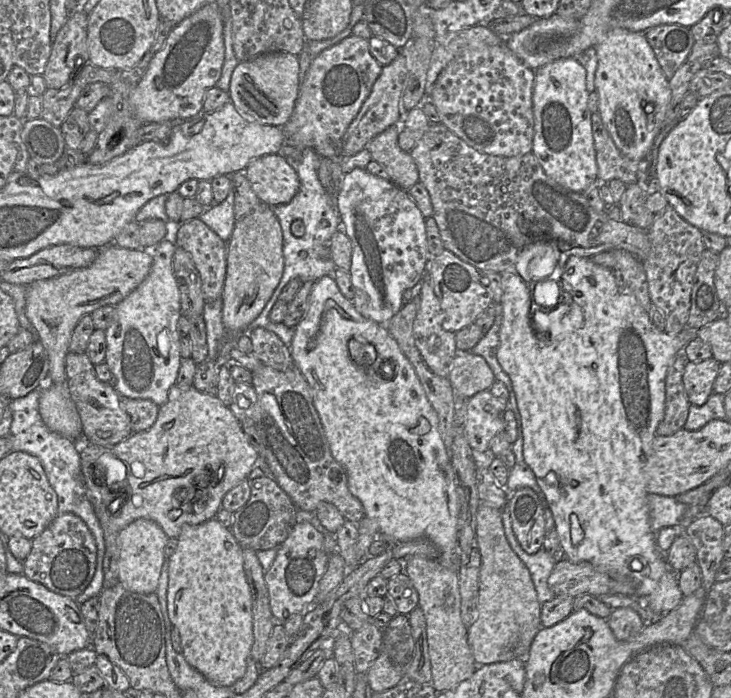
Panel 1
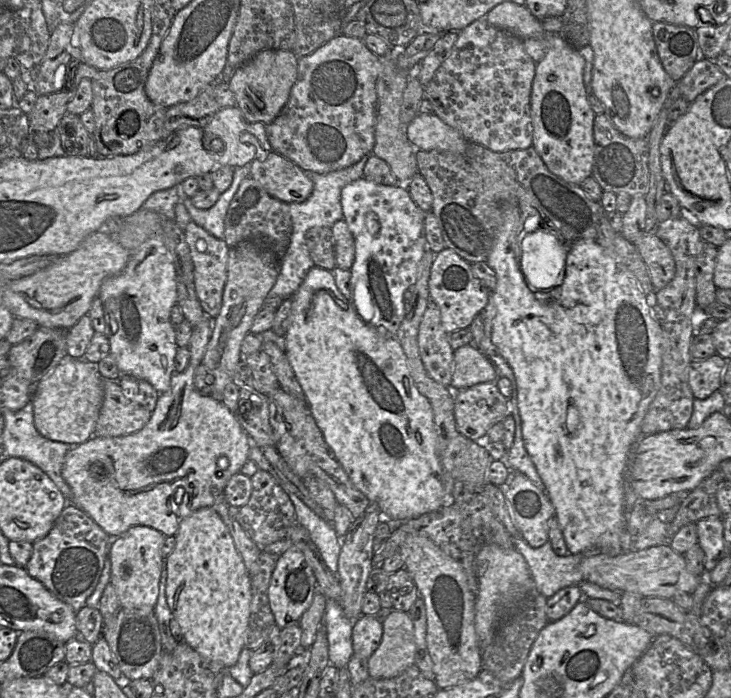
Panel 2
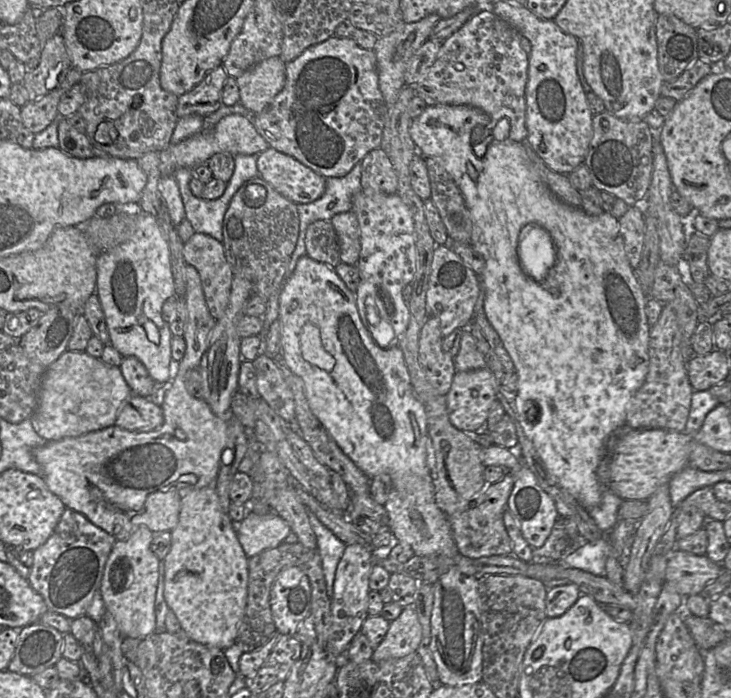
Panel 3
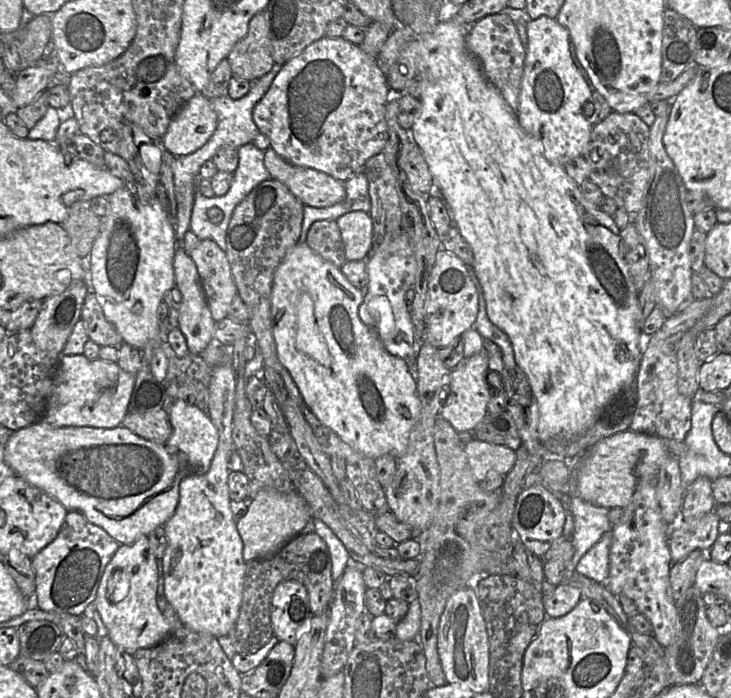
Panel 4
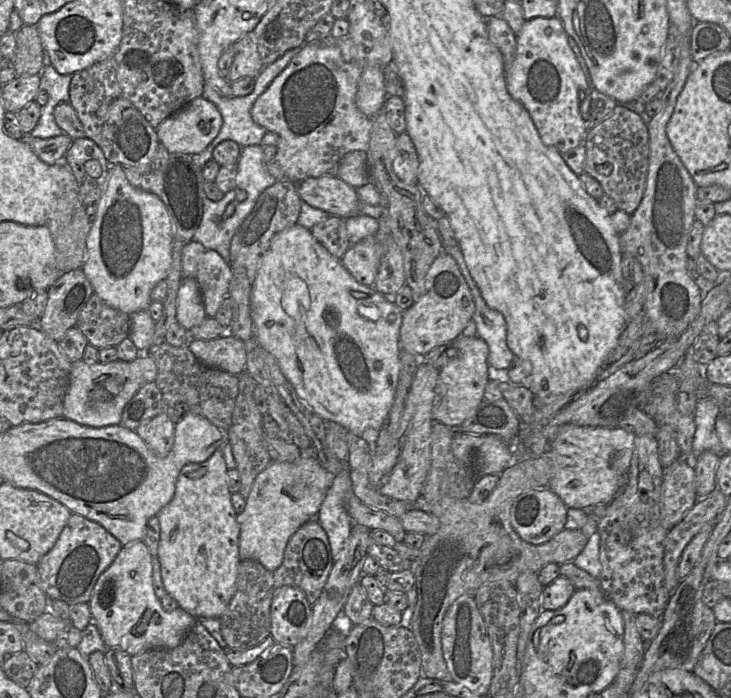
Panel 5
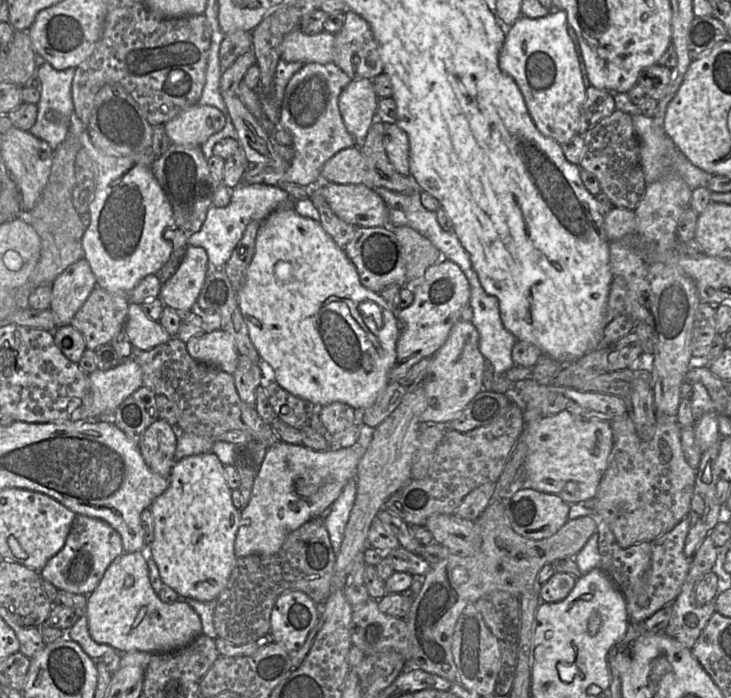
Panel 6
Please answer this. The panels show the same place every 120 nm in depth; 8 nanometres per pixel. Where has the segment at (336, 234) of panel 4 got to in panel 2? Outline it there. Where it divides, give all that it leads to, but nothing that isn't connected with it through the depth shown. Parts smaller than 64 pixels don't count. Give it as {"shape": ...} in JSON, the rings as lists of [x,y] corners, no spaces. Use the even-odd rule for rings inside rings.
{"shape":[[[313,227],[305,236],[310,257],[315,265],[332,271],[336,267],[332,228]]]}

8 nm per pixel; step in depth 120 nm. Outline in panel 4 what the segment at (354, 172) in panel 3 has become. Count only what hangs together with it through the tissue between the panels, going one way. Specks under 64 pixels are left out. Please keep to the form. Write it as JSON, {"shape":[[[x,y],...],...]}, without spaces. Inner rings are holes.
{"shape":[[[364,173],[353,175],[344,182],[344,186],[346,198],[343,202],[326,208],[315,208],[304,205],[304,217],[299,243],[306,243],[308,231],[316,221],[336,221],[341,216],[353,211],[363,211],[367,213],[371,211],[369,183]]]}

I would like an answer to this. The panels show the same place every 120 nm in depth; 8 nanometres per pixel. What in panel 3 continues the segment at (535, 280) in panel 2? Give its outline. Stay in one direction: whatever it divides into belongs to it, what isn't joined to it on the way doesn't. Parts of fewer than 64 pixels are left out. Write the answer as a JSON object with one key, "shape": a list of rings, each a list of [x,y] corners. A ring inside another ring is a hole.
{"shape":[[[537,225],[525,226],[520,233],[518,258],[524,272],[542,282],[556,262],[555,245],[548,231]]]}

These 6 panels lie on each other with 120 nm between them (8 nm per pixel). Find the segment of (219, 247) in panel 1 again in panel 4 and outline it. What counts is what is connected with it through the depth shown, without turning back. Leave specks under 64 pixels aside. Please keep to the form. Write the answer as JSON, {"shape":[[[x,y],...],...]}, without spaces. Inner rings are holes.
{"shape":[[[202,240],[187,253],[196,265],[208,307],[215,322],[228,316],[232,301],[238,294],[226,253],[212,240]]]}

